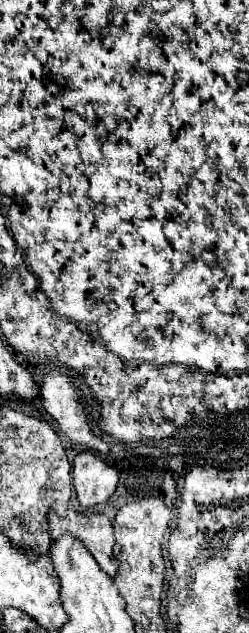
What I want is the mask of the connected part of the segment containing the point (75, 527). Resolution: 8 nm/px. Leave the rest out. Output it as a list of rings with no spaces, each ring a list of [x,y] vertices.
[[[68,508],[66,516],[60,518],[54,510],[48,512],[48,524],[50,524],[50,536],[60,538],[64,534],[72,534],[84,546],[92,552],[94,560],[100,564],[100,568],[114,576],[118,570],[118,562],[112,556],[114,546],[114,530],[112,522],[104,514],[84,514],[76,508]]]

